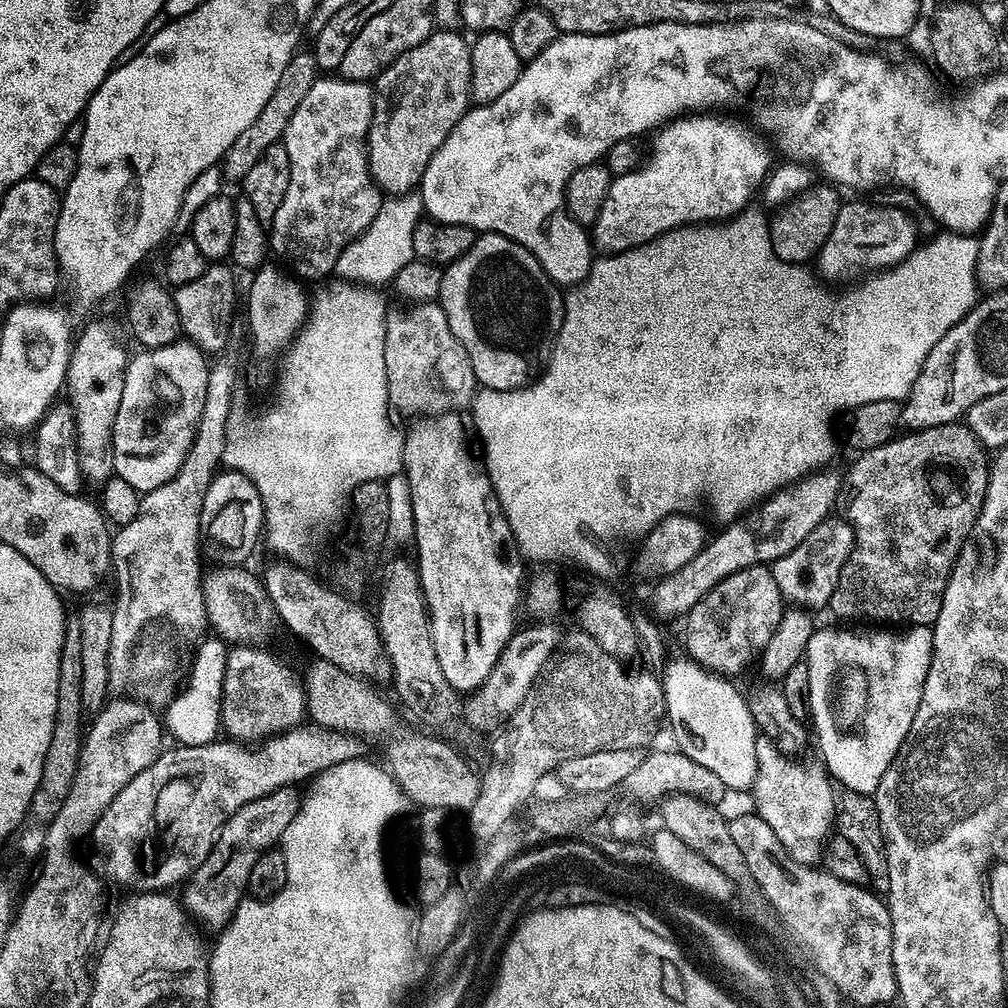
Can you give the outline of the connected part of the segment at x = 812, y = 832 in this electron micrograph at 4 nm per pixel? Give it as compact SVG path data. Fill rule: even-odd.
M757 739L756 753L758 774L750 789L750 795L756 799L756 815L774 830L778 842L786 846L795 860L815 865L821 859L822 845L834 824L837 793L832 792L833 781L819 763L803 764L800 760L792 760L796 758L783 752L775 740Z

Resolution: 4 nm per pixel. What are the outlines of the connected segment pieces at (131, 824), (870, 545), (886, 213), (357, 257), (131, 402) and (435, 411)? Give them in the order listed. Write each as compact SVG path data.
M301 726L293 728L291 732L285 732L283 736L277 736L265 743L261 752L252 752L251 747L240 745L236 742L227 742L228 744L220 744L221 742L213 742L211 744L203 744L202 746L172 746L172 749L161 751L160 757L150 766L146 766L146 770L142 770L142 774L135 776L123 789L116 795L114 802L110 802L110 806L106 806L106 810L96 819L96 824L91 830L90 841L92 840L92 848L96 851L96 856L100 859L100 872L112 884L117 884L120 888L129 888L127 891L132 894L143 894L145 892L162 892L172 890L172 887L183 885L189 876L194 875L202 862L206 862L206 858L211 854L214 842L220 837L222 826L235 812L242 806L246 806L250 802L254 802L258 798L262 798L266 794L270 794L279 788L290 788L300 786L303 780L319 777L325 773L330 766L334 766L338 762L346 762L347 760L361 759L360 752L361 741L353 736L347 736L344 732L331 732L329 728L321 728L319 726Z
M957 422L955 424L943 424L942 426L934 426L933 428L923 428L917 432L905 431L903 434L897 435L892 439L892 512L846 512L846 514L854 514L854 516L846 516L846 518L854 518L854 523L851 524L854 531L856 531L856 545L852 547L852 553L850 558L846 562L846 566L842 570L842 574L838 578L838 586L834 586L834 594L830 598L828 603L827 611L829 613L833 612L837 616L837 621L840 622L852 622L848 620L873 620L873 625L876 626L931 626L936 623L938 618L938 610L942 606L942 598L944 597L944 591L948 585L948 575L952 572L952 566L956 563L958 557L961 555L962 549L960 547L964 544L964 539L971 534L972 528L977 527L978 521L980 519L980 507L984 504L984 499L986 498L986 490L988 489L988 469L990 467L990 456L986 451L983 444L980 443L980 439L973 434L972 431L968 429L967 423Z
M860 200L841 203L838 218L834 218L834 230L830 230L830 238L826 238L814 261L821 281L829 285L859 281L893 264L900 264L918 247L916 224L907 216L908 212L903 207L877 204L863 204Z
M419 191L385 199L378 214L374 214L374 222L370 222L364 233L351 240L342 254L338 254L335 275L341 281L359 286L387 285L396 277L398 270L402 270L402 266L414 259L414 230L424 215L424 203Z
M191 342L145 348L137 353L128 361L122 406L118 406L118 418L114 418L112 467L115 475L143 494L170 482L186 459L206 402L210 360Z
M429 302L409 309L405 316L388 320L384 339L386 390L391 411L412 418L463 413L463 408L465 411L471 405L478 385L462 342L454 338L454 330L450 330L450 322L446 322L439 303Z

